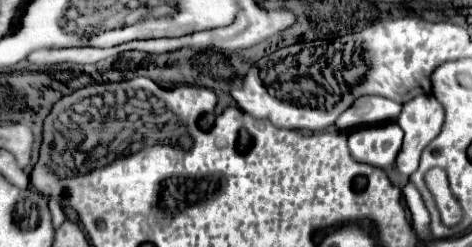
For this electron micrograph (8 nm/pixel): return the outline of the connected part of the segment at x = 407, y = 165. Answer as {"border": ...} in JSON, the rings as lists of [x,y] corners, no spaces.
{"border":[[[418,95],[402,105],[398,125],[404,129],[404,145],[396,159],[402,175],[412,175],[418,169],[422,149],[440,133],[442,121],[444,109],[434,95]]]}

